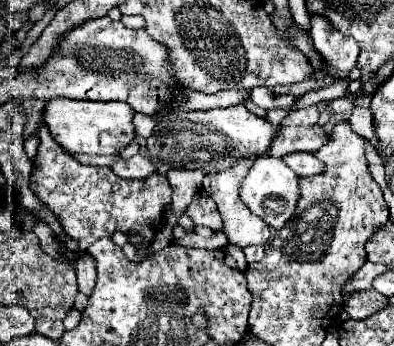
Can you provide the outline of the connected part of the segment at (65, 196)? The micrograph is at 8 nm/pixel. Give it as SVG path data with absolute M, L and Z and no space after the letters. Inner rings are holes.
M45 123L39 125L39 147L37 147L37 157L33 161L31 191L43 201L43 205L47 209L51 209L55 213L55 217L61 221L65 233L79 241L81 251L87 251L89 245L101 237L111 237L115 231L137 233L139 237L143 237L143 243L151 245L157 231L163 227L165 205L171 203L171 187L169 187L169 181L165 175L151 175L147 179L121 179L109 167L81 165L65 149L61 149L61 145L57 145L57 141L53 141Z

